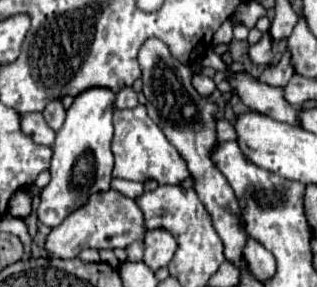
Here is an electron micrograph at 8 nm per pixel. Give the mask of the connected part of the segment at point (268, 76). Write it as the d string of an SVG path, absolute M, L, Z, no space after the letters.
M286 53L276 67L264 69L264 73L260 75L260 79L264 83L272 85L272 87L284 87L290 81L292 75L294 75L294 69L290 67L290 53Z

